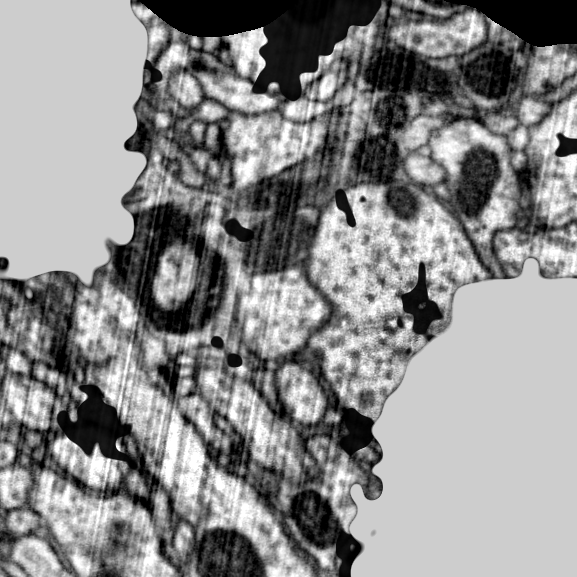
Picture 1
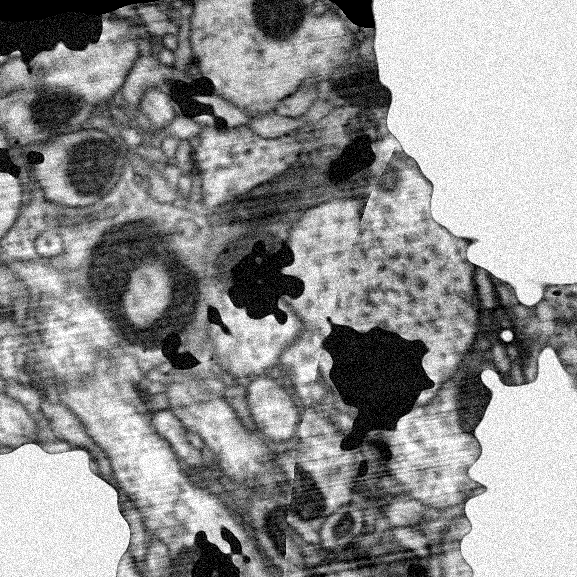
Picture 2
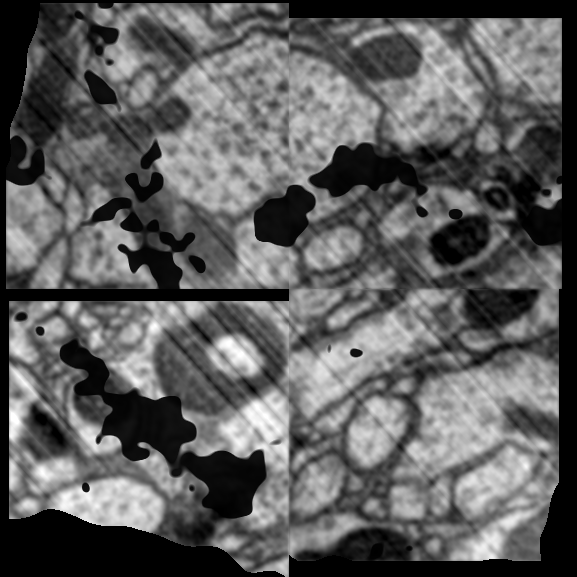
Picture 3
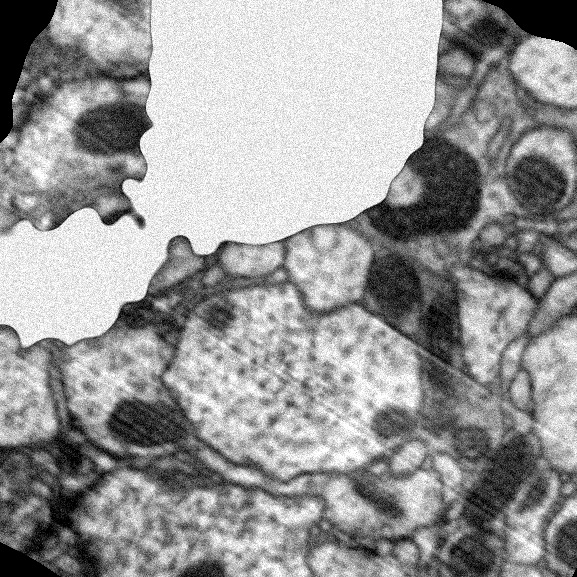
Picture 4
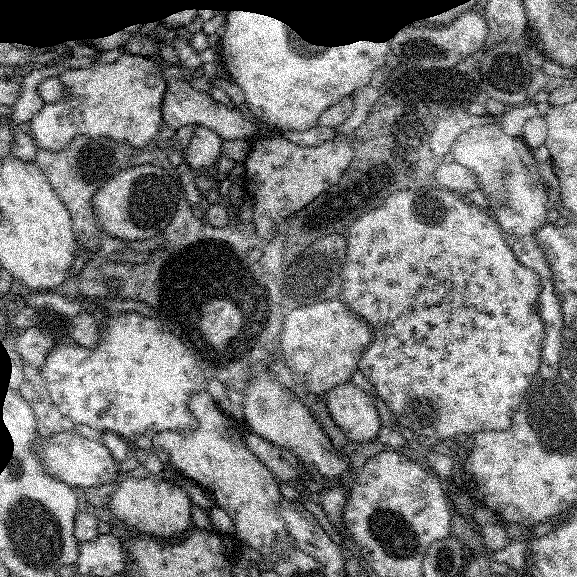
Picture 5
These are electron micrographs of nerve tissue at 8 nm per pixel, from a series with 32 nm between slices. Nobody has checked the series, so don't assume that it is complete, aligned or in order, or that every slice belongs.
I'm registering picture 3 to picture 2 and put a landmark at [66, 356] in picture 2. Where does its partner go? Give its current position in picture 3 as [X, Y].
[288, 441]

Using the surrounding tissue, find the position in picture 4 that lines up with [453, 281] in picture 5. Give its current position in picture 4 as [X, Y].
[317, 407]

